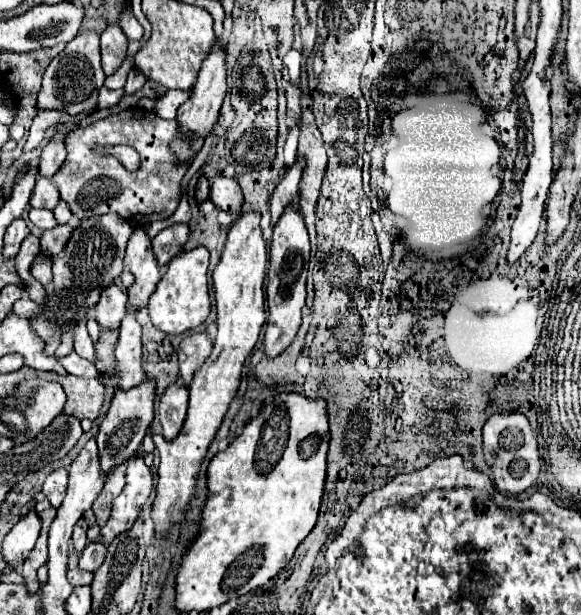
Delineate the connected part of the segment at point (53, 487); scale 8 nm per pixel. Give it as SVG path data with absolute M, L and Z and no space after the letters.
M57 468L53 472L49 472L45 484L43 484L43 494L45 498L55 506L59 508L59 504L63 502L65 498L65 492L67 492L67 484L69 484L69 478L67 478L67 470L65 468Z

